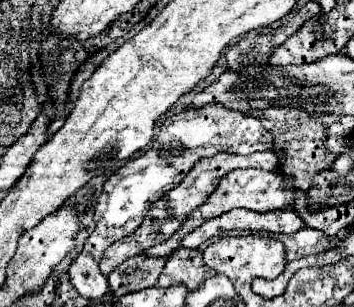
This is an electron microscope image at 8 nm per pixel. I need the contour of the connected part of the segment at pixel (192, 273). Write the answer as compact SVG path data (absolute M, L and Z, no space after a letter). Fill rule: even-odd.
M205 244L199 246L197 250L177 248L169 256L169 260L159 276L159 286L185 284L189 290L197 290L207 278L215 276L215 272L211 268L207 268L207 264L201 258L203 250L205 250Z

